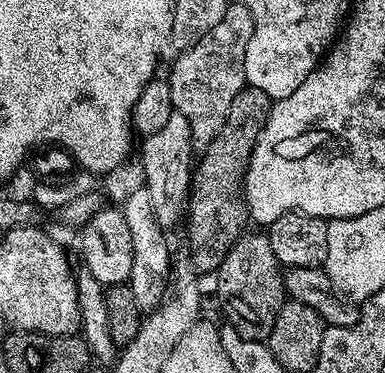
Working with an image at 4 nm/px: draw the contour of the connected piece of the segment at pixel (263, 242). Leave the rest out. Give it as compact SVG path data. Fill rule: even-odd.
M246 232L227 251L227 259L217 268L217 297L221 300L221 309L225 312L224 320L243 339L268 342L271 327L275 327L275 315L279 307L287 300L283 266L277 262L271 251L271 243L264 232Z

